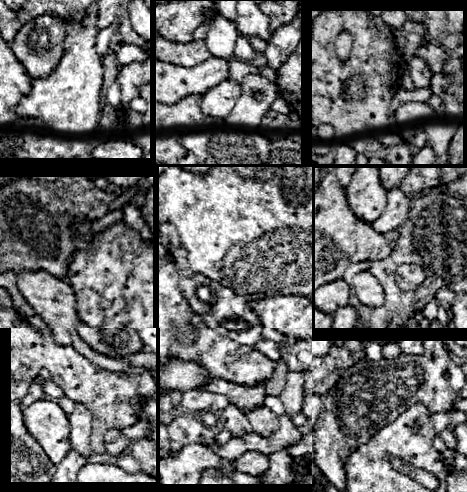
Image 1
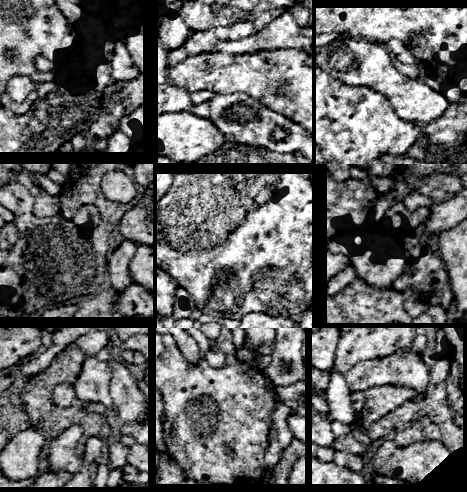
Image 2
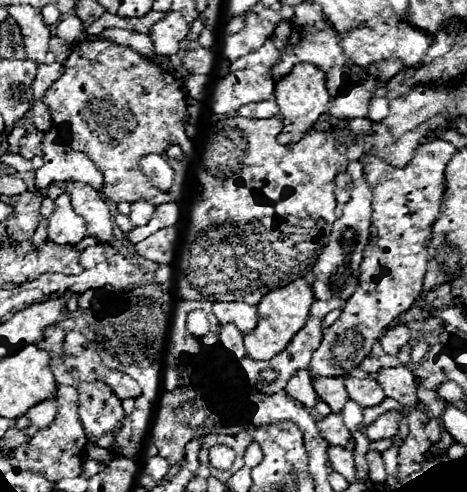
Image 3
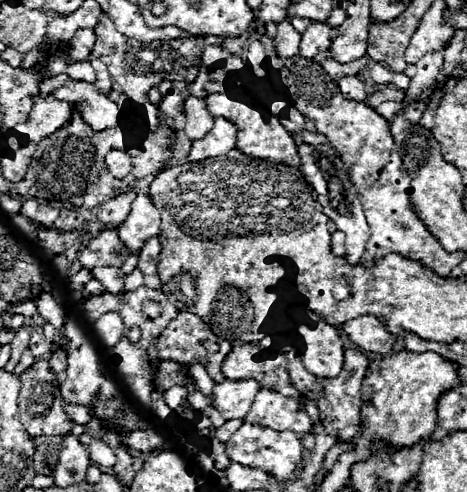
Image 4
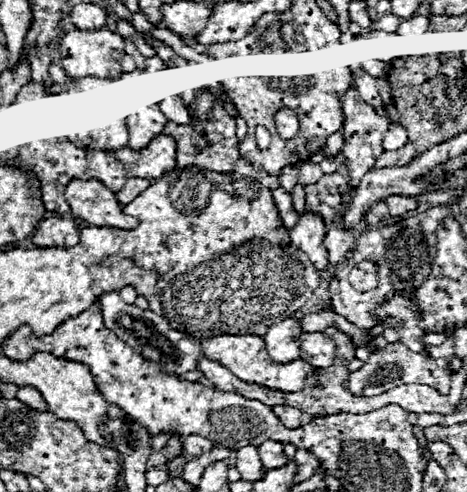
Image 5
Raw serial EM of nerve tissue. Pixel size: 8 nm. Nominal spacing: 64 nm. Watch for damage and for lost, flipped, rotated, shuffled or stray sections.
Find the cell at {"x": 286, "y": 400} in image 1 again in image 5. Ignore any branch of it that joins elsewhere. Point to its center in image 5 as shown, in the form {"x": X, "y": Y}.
{"x": 271, "y": 454}

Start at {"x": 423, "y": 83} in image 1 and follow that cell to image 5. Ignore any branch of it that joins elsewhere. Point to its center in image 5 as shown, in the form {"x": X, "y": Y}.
{"x": 357, "y": 11}

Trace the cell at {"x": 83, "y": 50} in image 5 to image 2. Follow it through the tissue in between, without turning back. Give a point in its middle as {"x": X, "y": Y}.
{"x": 403, "y": 367}

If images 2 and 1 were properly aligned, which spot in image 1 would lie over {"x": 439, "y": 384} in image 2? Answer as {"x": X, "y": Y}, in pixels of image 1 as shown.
{"x": 125, "y": 7}

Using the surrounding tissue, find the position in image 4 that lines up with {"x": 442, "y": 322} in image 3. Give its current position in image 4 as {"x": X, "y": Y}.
{"x": 404, "y": 94}

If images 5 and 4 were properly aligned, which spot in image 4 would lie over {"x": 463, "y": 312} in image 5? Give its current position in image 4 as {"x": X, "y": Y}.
{"x": 40, "y": 91}

